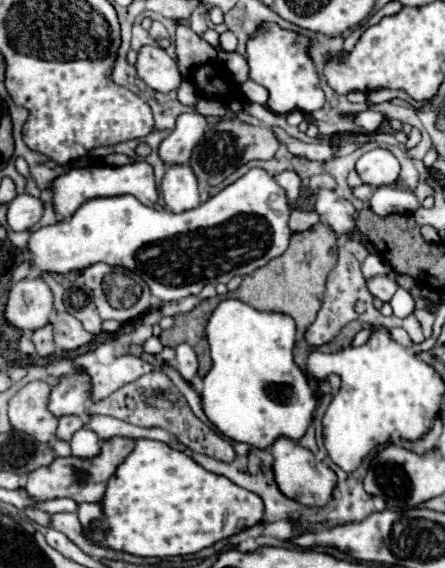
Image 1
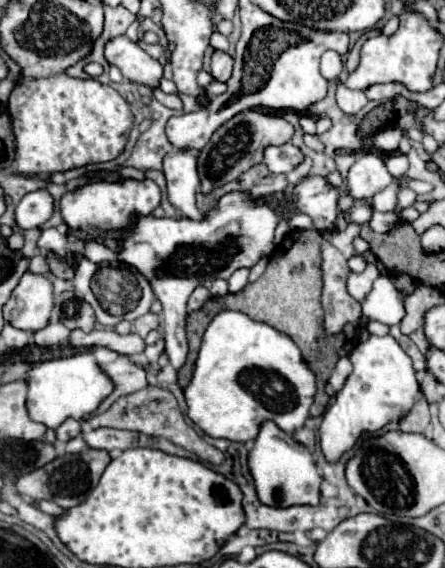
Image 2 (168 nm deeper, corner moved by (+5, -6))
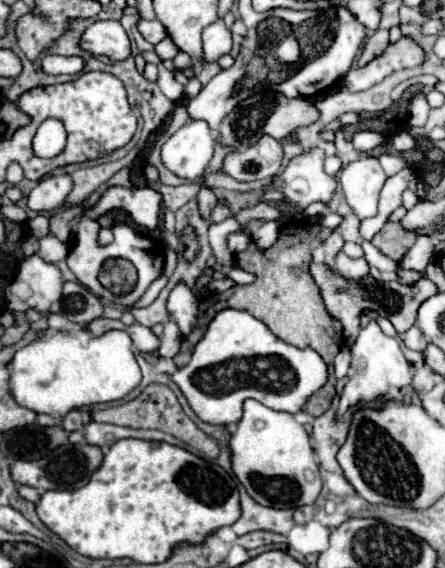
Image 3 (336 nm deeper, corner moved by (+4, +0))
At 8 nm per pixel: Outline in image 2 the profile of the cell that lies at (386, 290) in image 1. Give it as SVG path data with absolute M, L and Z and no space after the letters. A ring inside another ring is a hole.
M367 264L367 268L363 272L351 272L347 276L347 292L357 300L363 302L367 298L367 294L371 292L371 286L375 282L375 278L379 276L379 270L375 268L375 264Z

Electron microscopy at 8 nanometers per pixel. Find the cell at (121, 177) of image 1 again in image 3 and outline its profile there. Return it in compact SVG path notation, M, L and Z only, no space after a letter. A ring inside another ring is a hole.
M112 186L108 188L100 200L84 208L84 216L98 220L106 212L124 212L134 224L156 230L160 224L160 206L162 206L162 194L150 186L140 188L124 188L124 186Z

